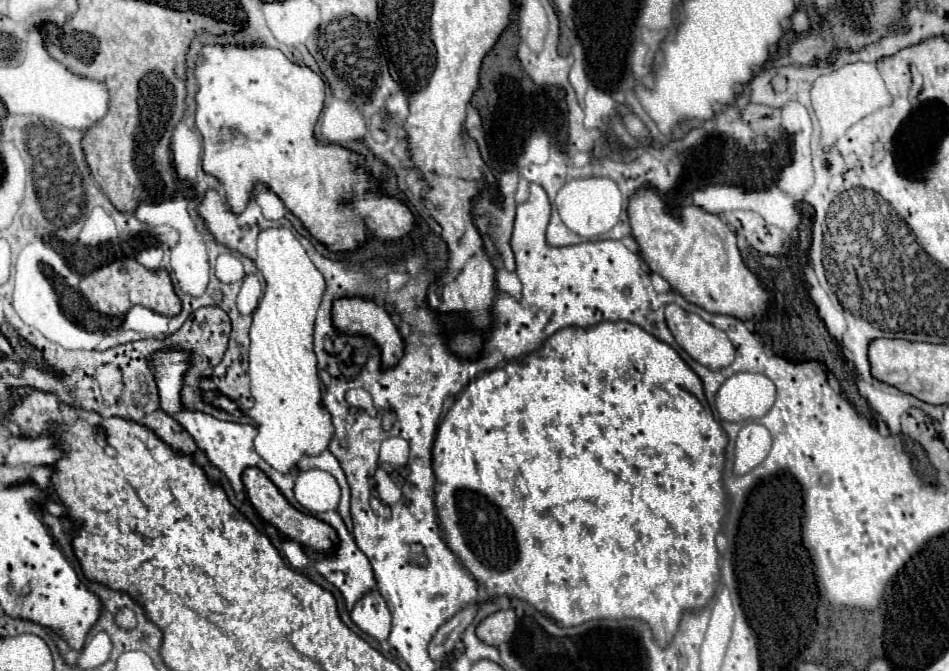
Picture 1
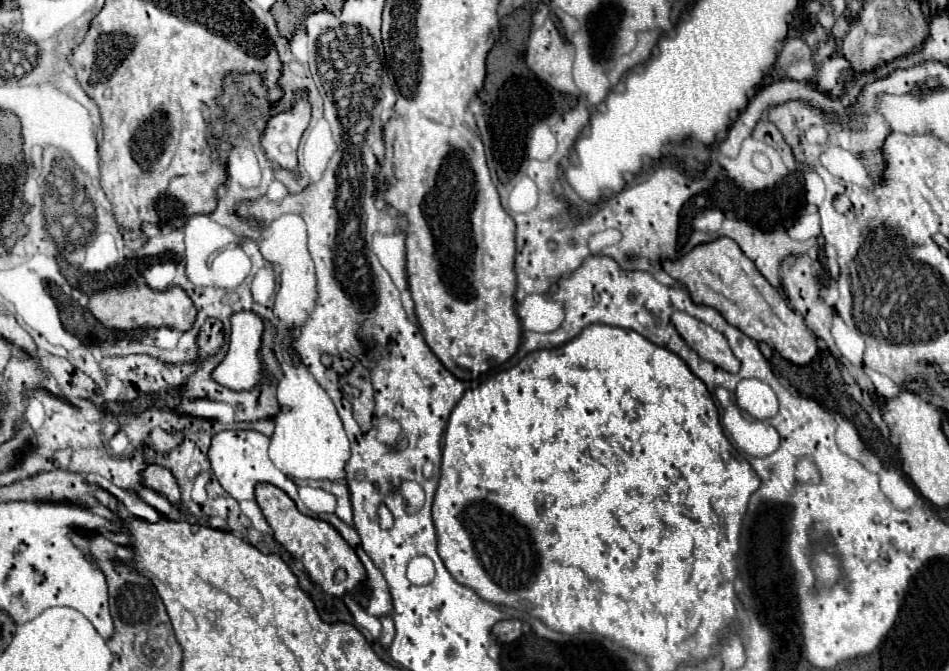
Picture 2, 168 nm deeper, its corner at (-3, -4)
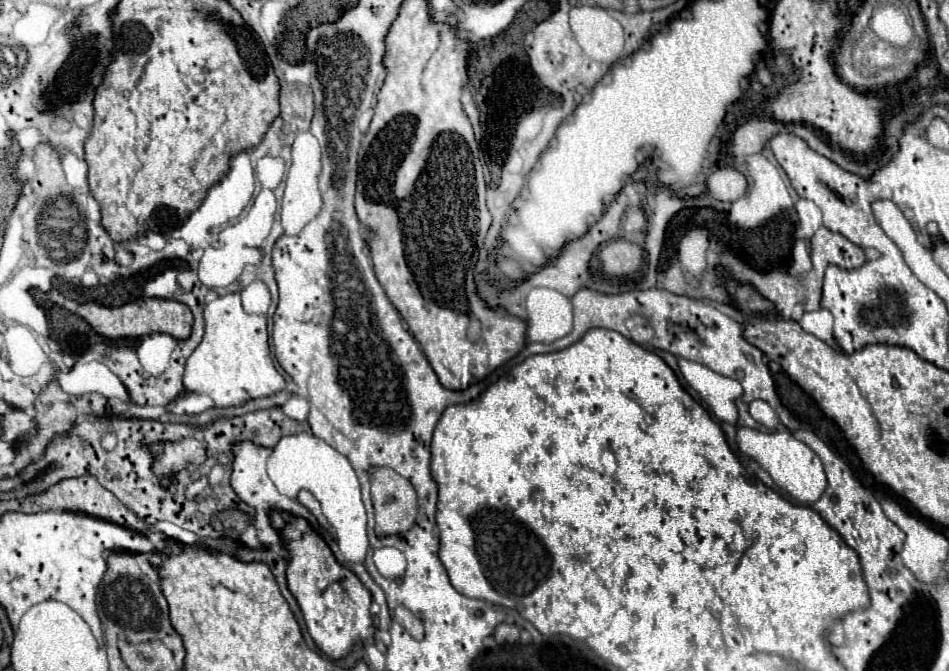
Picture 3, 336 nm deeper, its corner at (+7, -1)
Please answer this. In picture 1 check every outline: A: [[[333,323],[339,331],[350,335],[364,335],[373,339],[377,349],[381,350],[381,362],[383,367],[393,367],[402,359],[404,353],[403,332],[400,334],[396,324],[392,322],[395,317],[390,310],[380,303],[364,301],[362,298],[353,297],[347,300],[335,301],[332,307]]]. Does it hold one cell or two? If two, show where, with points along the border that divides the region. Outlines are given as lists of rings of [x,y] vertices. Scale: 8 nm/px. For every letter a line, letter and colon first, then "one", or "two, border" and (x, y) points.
A: one

